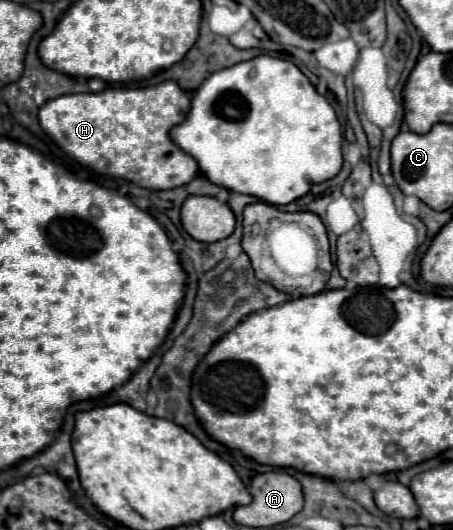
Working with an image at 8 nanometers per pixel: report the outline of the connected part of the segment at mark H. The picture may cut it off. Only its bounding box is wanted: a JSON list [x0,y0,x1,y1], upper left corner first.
[39,80,199,190]

